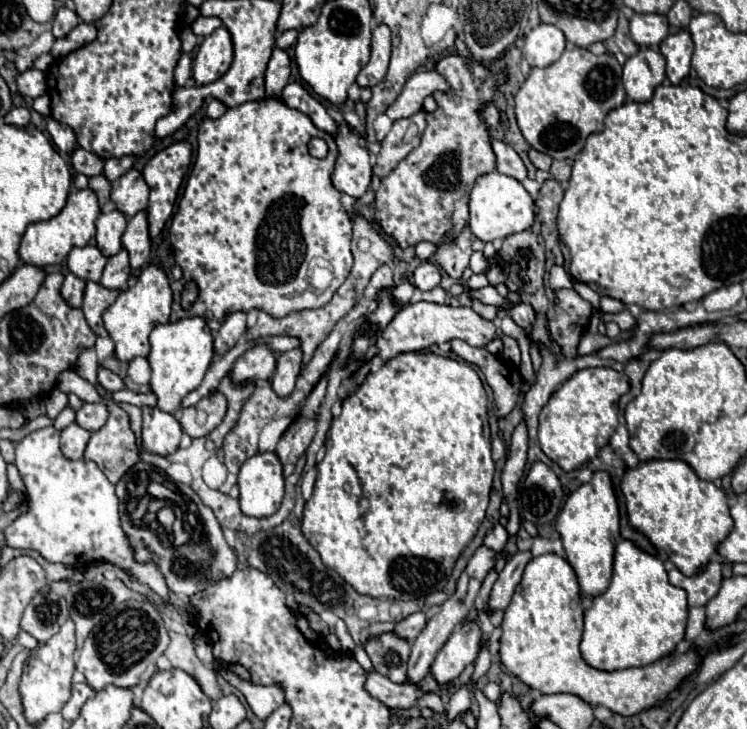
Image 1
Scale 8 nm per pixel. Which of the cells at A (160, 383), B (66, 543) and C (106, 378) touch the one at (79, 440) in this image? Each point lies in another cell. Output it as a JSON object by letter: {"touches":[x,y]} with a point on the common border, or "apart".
{"A":"apart","B":{"touches":[63,452]},"C":"apart"}

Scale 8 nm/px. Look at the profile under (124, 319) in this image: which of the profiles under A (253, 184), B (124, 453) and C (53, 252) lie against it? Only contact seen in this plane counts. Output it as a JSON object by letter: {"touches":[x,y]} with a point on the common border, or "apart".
{"A":{"touches":[172,299]},"B":"apart","C":"apart"}

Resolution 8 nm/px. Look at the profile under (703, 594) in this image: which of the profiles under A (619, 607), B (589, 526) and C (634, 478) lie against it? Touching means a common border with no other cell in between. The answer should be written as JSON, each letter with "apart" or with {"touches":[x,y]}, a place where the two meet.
{"A":{"touches":[678,587]},"B":"apart","C":{"touches":[696,573]}}

